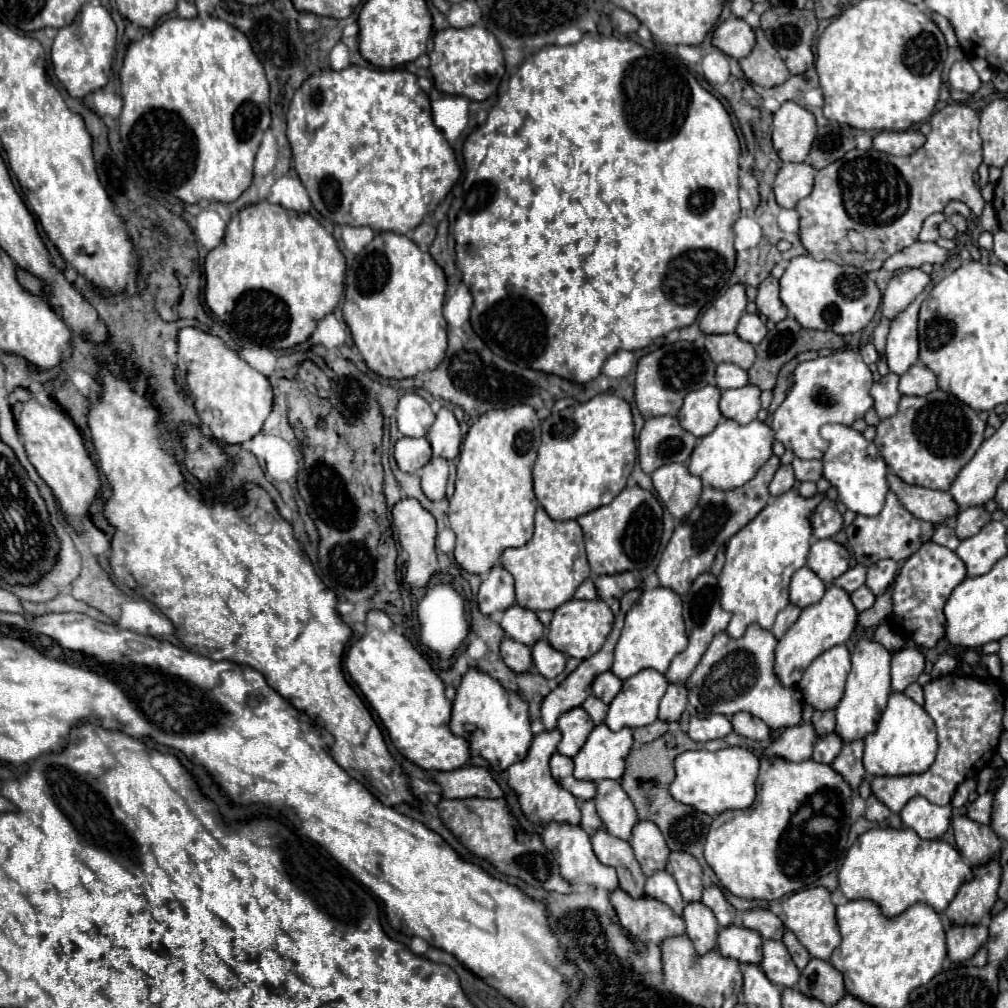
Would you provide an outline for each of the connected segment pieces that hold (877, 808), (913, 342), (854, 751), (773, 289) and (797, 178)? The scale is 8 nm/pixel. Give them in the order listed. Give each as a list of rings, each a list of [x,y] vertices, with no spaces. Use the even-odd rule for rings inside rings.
[[[870,796],[866,800],[866,820],[872,820],[872,822],[882,822],[890,816],[890,810],[886,810],[886,806],[882,806],[882,802],[878,802],[874,796]]]
[[[924,294],[918,296],[908,310],[898,314],[898,318],[890,324],[888,342],[886,342],[886,362],[890,372],[904,374],[912,364],[918,362],[918,310],[924,300]]]
[[[848,742],[842,746],[842,752],[832,762],[832,768],[850,784],[854,794],[858,794],[858,788],[866,778],[866,770],[862,766],[862,750],[864,742]]]
[[[768,276],[760,286],[758,286],[758,298],[756,298],[758,312],[764,314],[772,322],[780,322],[786,318],[786,306],[778,298],[778,280]]]
[[[808,162],[784,164],[774,180],[776,202],[782,208],[794,208],[798,200],[806,198],[814,186],[816,170]]]

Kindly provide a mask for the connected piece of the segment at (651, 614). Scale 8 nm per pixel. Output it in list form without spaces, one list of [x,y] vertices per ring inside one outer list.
[[[654,588],[644,590],[640,600],[626,612],[624,628],[620,640],[614,648],[614,662],[610,672],[616,674],[620,680],[626,680],[638,674],[644,668],[654,668],[658,672],[666,672],[672,658],[686,648],[686,630],[682,620],[682,600],[670,588]]]

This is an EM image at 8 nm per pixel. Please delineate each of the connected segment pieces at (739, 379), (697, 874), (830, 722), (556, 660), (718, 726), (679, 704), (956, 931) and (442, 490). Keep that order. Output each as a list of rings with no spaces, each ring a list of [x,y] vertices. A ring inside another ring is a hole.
[[[718,364],[716,368],[716,386],[720,390],[742,388],[748,384],[748,374],[740,366],[734,364]]]
[[[672,852],[666,870],[674,876],[684,902],[700,902],[704,886],[702,886],[702,868],[696,862],[696,858],[690,858],[690,854]]]
[[[816,710],[814,716],[812,716],[812,726],[814,726],[818,738],[830,734],[830,732],[834,730],[834,726],[836,726],[834,712],[832,712],[832,710],[828,710],[828,712],[818,712],[818,710]]]
[[[540,640],[532,646],[532,662],[538,670],[538,674],[542,674],[544,678],[556,678],[558,674],[562,674],[564,666],[566,666],[566,656],[558,650],[554,650],[546,640]]]
[[[694,714],[690,718],[690,728],[688,728],[688,736],[694,742],[708,742],[708,740],[716,740],[716,738],[724,738],[730,732],[734,732],[732,722],[722,716],[722,714],[706,714],[706,716],[698,716]]]
[[[670,684],[662,702],[660,702],[660,712],[658,720],[662,722],[678,722],[682,712],[686,710],[688,704],[688,690],[684,684]]]
[[[950,926],[946,932],[948,958],[952,962],[966,962],[986,944],[986,940],[986,926]]]
[[[434,456],[422,470],[422,490],[428,500],[436,502],[446,496],[446,480],[448,480],[448,462],[444,458]]]

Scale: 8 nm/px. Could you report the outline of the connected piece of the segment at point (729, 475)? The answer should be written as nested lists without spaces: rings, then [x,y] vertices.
[[[722,418],[708,436],[698,440],[688,462],[688,472],[716,490],[740,488],[752,480],[764,462],[772,456],[772,442],[772,428],[768,428],[764,422],[754,420],[746,426],[738,426],[736,422]]]

